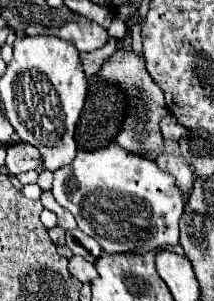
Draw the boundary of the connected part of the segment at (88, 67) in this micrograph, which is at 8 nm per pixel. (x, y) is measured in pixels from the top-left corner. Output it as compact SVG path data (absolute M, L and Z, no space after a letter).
M109 37L107 45L97 49L97 51L80 53L80 59L83 67L85 67L85 75L91 77L99 71L99 67L103 65L105 59L109 59L109 55L113 55L113 51L119 47L119 43L115 41L115 37Z

